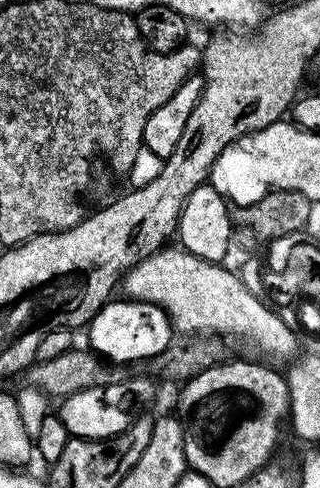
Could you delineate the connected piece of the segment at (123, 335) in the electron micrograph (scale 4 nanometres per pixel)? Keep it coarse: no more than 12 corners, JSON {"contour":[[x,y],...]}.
{"contour":[[105,303],[89,348],[105,360],[156,358],[174,328],[160,306]]}

